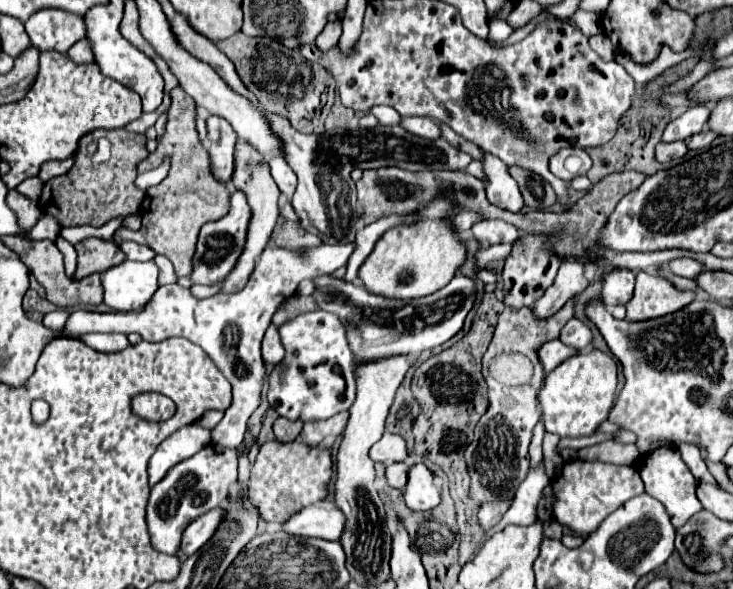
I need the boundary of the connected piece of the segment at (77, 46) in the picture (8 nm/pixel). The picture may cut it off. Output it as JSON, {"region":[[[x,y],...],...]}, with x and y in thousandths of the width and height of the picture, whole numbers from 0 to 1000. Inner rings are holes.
{"region":[[[109,66],[104,70],[95,87],[90,87],[90,93],[101,104],[101,107],[123,107],[126,97],[123,97],[123,76],[117,76],[117,66]]]}

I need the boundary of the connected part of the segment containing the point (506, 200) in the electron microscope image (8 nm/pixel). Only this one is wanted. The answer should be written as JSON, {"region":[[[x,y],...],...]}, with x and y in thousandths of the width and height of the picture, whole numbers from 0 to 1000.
{"region":[[[660,260],[658,280],[660,280],[660,314],[666,341],[677,351],[701,362],[709,358],[715,351],[715,338],[709,331],[707,311],[693,297],[693,284],[668,260]]]}

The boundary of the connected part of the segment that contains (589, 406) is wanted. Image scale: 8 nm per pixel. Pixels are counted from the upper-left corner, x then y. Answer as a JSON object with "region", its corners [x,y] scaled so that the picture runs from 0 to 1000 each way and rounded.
{"region":[[[808,593],[805,599],[786,599],[756,630],[742,640],[742,654],[734,667],[734,684],[739,691],[739,715],[748,735],[764,742],[794,742],[808,739],[813,725],[829,711],[829,701],[838,688],[843,623],[835,606]]]}

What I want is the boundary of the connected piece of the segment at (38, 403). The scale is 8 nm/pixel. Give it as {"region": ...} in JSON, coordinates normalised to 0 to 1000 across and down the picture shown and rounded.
{"region":[[[49,677],[49,681],[44,684],[44,708],[46,708],[46,715],[52,715],[52,718],[57,718],[57,715],[65,711],[65,688],[63,688],[63,681]]]}

